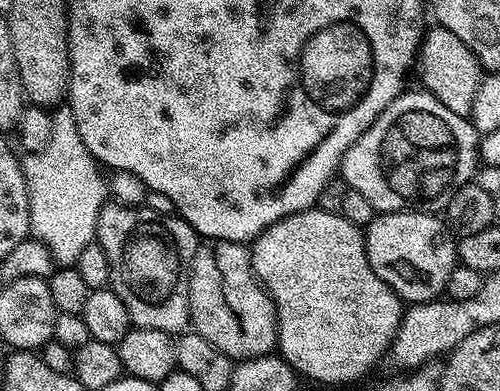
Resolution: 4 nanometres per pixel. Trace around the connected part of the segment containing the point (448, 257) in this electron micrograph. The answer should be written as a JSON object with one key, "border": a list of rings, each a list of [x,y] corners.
{"border":[[[383,212],[374,215],[365,229],[365,249],[367,262],[371,262],[371,270],[391,286],[391,290],[400,296],[402,301],[410,305],[426,304],[428,300],[436,300],[444,293],[447,278],[451,278],[451,270],[456,268],[457,240],[448,223],[440,215],[431,212]]]}

